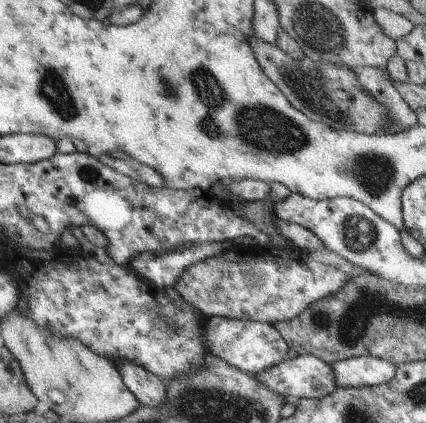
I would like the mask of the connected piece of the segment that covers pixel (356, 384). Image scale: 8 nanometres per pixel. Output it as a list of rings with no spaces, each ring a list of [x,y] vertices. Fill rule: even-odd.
[[[372,356],[351,357],[332,363],[339,388],[361,388],[388,383],[396,376],[397,367],[388,360]]]

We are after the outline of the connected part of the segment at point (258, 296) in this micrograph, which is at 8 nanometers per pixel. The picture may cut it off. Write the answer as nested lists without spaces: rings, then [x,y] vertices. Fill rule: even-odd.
[[[245,243],[243,250],[228,249],[218,256],[188,266],[171,291],[188,300],[188,305],[194,304],[207,319],[212,316],[222,316],[237,320],[261,321],[278,326],[296,319],[296,316],[302,314],[312,304],[327,299],[328,296],[334,296],[336,292],[342,292],[355,280],[356,278],[348,272],[333,268],[331,265],[311,261],[301,264],[294,259],[290,251],[283,248],[271,245],[261,245],[260,248],[259,244]]]

